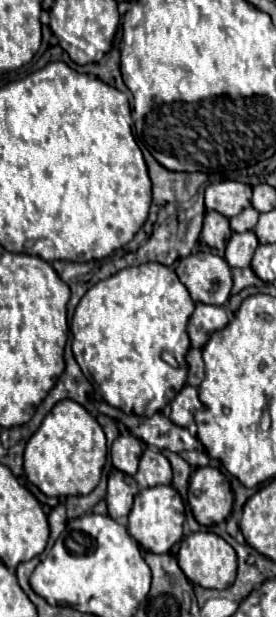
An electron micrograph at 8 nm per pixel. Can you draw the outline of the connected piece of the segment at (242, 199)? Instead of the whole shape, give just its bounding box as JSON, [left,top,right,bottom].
[205,180,251,218]

